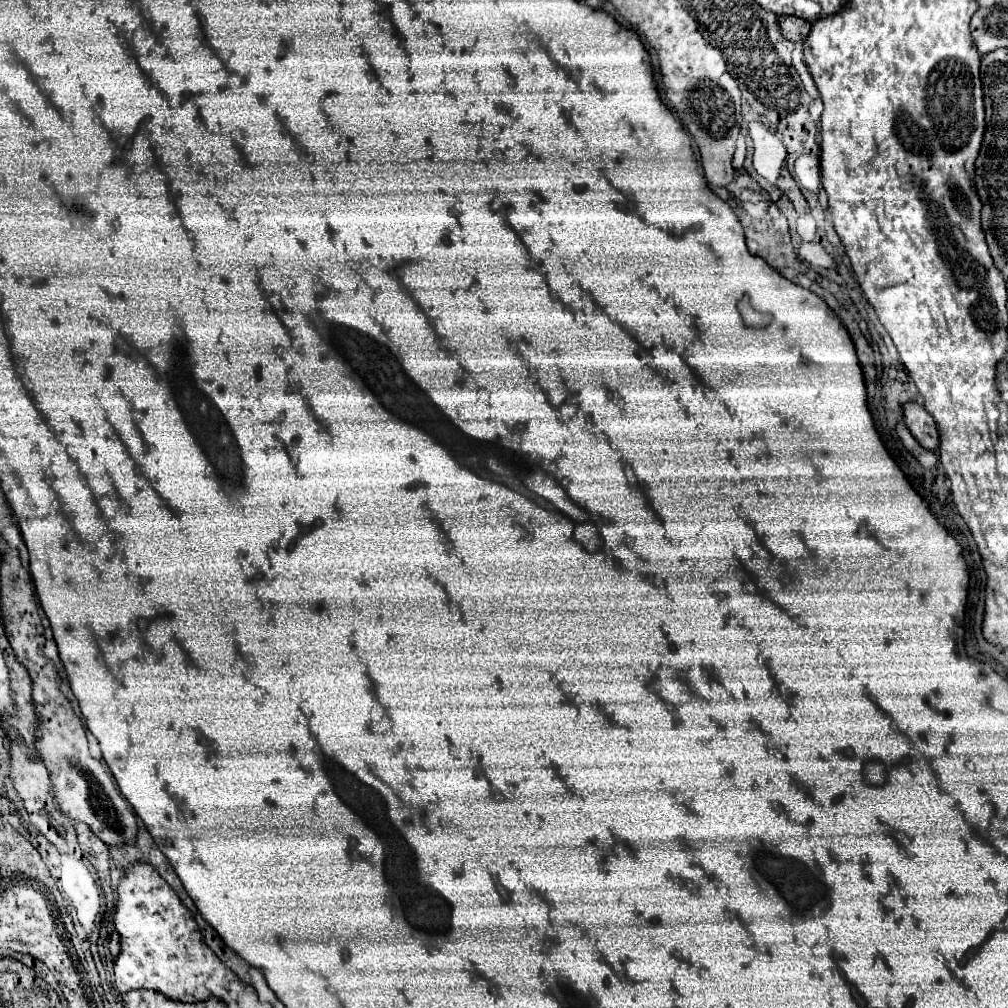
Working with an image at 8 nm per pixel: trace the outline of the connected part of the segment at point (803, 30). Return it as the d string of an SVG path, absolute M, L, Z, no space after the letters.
M779 17L777 23L781 25L781 33L789 39L789 41L803 41L803 37L809 33L811 23L801 19L801 17Z

